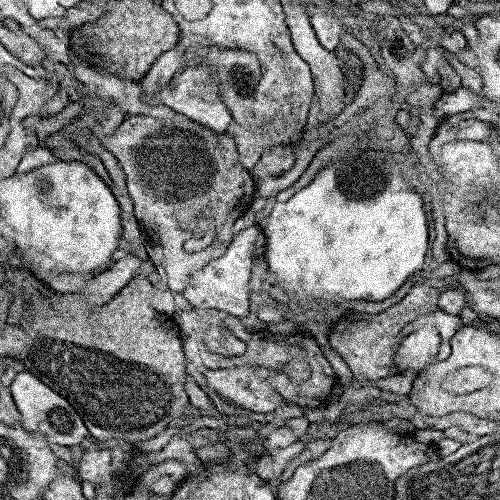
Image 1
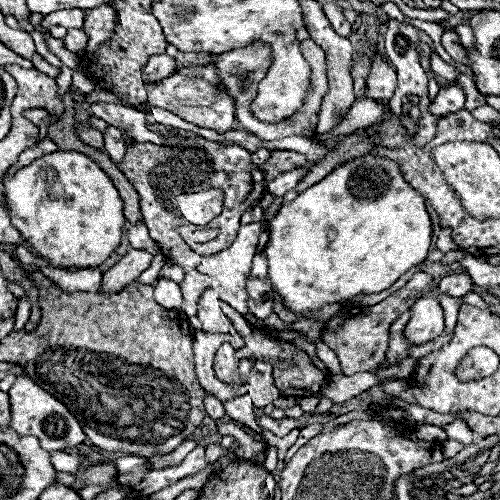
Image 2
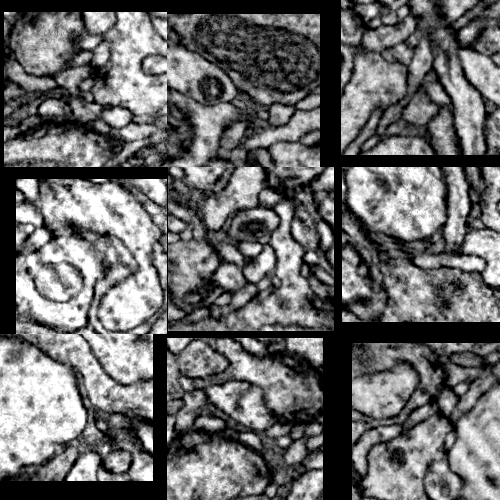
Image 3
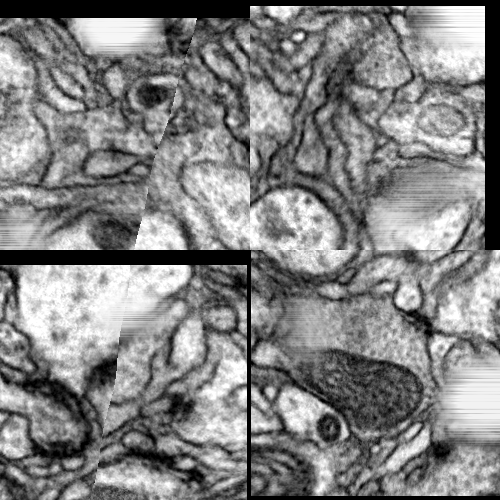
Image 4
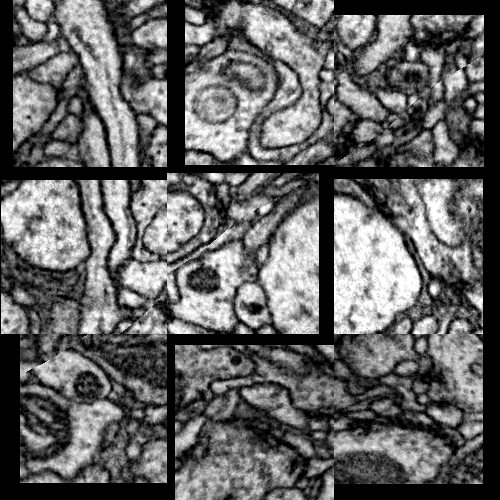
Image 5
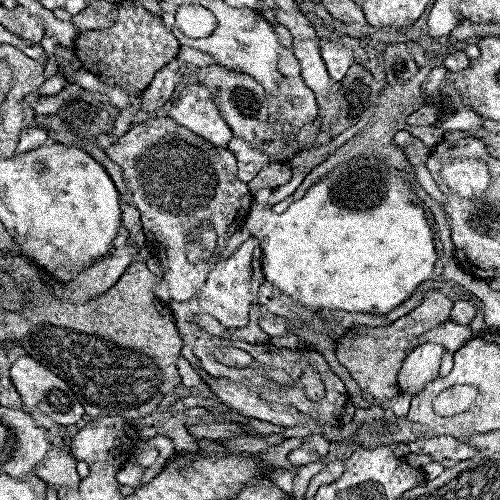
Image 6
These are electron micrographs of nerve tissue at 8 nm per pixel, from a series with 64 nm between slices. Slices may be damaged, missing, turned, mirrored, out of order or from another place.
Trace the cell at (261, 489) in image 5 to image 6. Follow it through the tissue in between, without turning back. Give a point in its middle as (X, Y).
(199, 477)

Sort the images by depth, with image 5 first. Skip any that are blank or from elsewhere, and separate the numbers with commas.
5, 3, 4, 2, 1, 6

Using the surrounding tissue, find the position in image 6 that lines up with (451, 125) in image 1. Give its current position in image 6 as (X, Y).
(449, 143)

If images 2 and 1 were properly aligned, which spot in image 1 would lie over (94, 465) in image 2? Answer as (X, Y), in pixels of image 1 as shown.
(93, 457)

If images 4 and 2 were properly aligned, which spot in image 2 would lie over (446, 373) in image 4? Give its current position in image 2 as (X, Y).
(213, 380)

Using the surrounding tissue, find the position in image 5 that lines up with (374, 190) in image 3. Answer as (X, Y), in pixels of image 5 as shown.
(20, 226)

